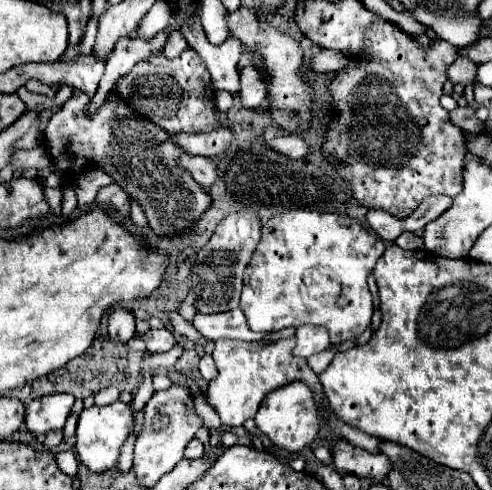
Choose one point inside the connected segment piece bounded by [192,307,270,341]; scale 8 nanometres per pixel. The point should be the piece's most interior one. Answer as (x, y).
(232, 323)

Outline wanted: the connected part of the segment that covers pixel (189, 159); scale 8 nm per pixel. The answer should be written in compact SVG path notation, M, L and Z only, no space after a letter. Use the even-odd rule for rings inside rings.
M184 155L180 157L180 165L188 169L188 173L204 187L214 185L216 177L218 177L218 169L216 169L216 161L206 159L206 157L194 157L194 155Z

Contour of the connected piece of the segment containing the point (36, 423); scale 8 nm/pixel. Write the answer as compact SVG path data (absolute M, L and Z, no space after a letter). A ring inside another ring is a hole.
M54 393L34 399L26 405L26 425L30 433L42 439L48 431L64 427L64 421L74 405L74 395Z

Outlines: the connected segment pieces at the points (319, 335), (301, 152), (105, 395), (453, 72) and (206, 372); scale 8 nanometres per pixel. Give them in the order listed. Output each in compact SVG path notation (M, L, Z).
M302 325L296 331L296 339L298 339L298 343L294 347L296 357L310 357L314 353L324 351L330 345L328 331L320 329L316 325Z
M282 135L282 137L276 137L274 143L270 143L276 147L278 153L284 153L286 157L294 157L294 159L302 159L308 155L308 145L300 139L300 137L294 137L294 135Z
M106 387L106 389L98 391L94 395L94 399L96 399L96 405L110 405L110 403L114 403L118 399L118 395L120 395L120 391L116 387Z
M458 57L448 69L448 79L454 85L468 85L468 83L472 85L474 75L476 75L476 63L468 57Z
M208 353L200 359L200 367L198 369L200 369L200 375L204 377L204 381L212 381L216 377L216 373L218 373L212 355L208 355Z

